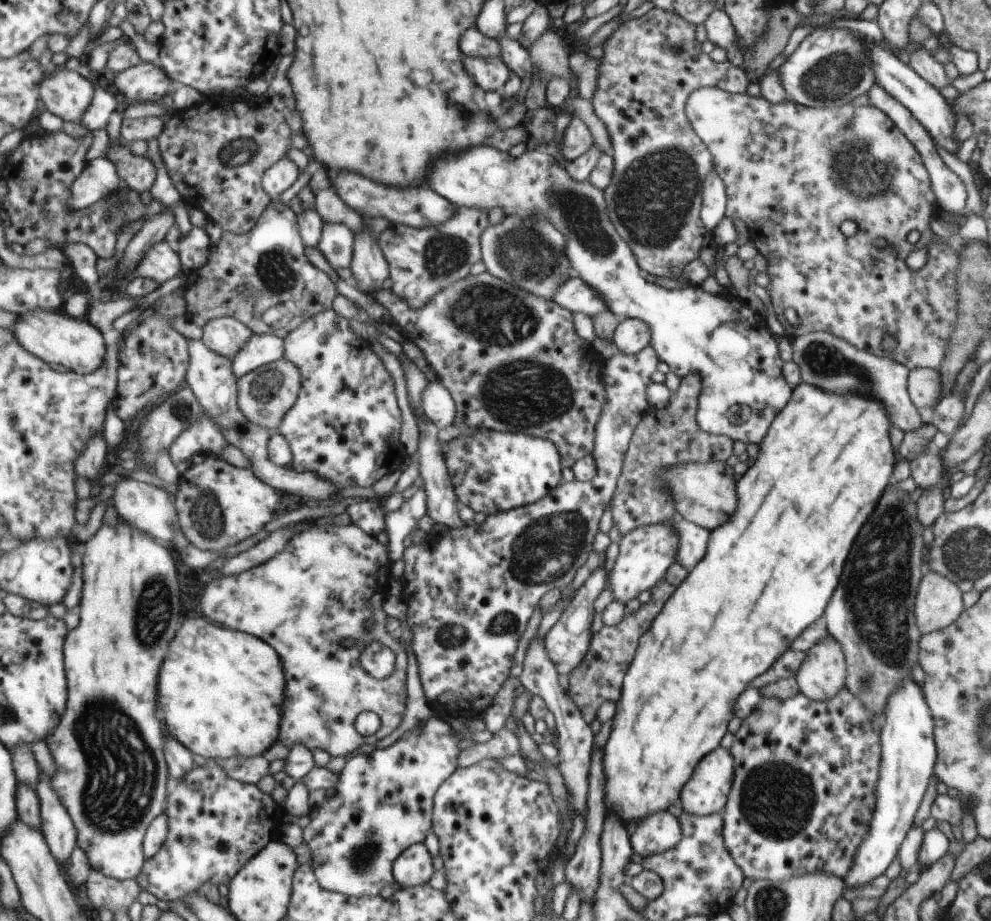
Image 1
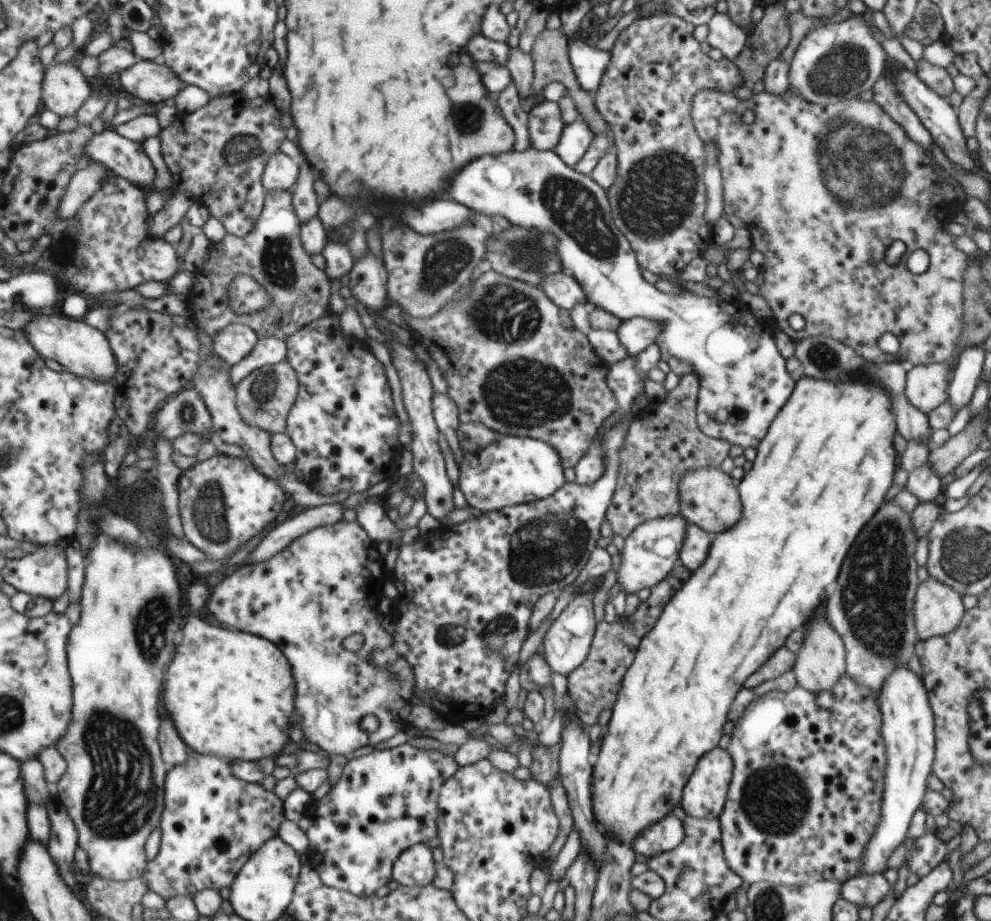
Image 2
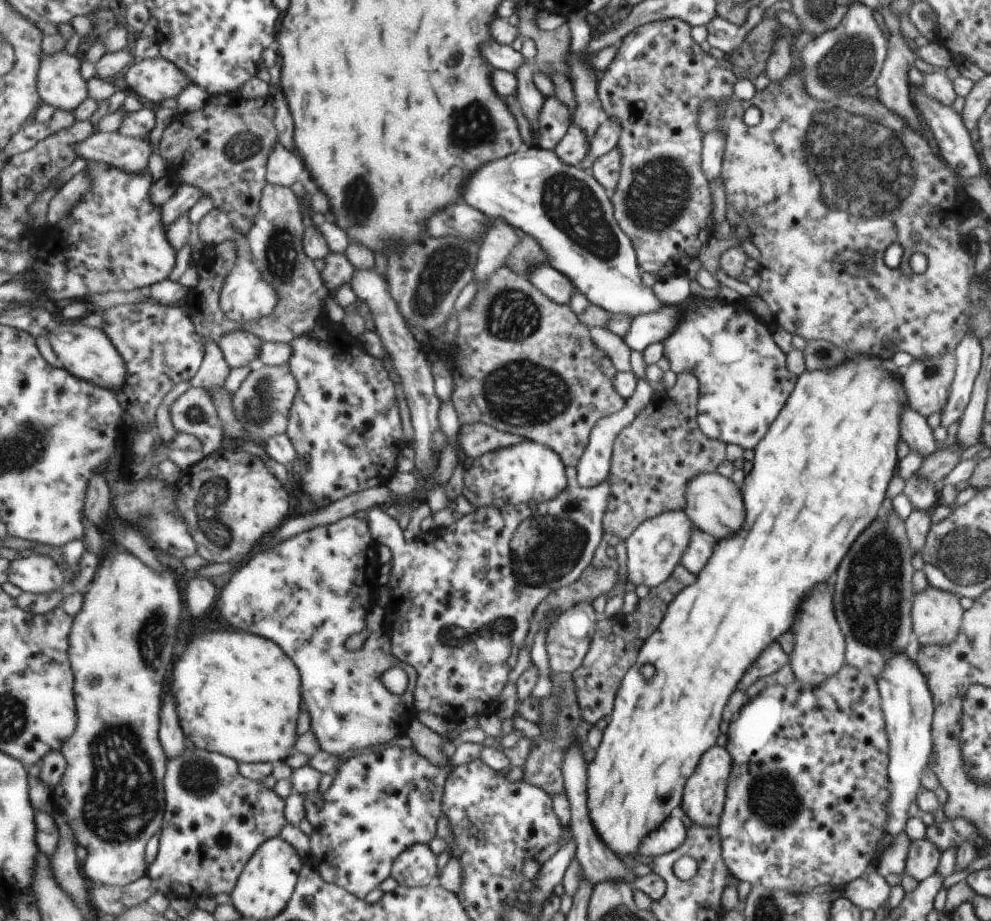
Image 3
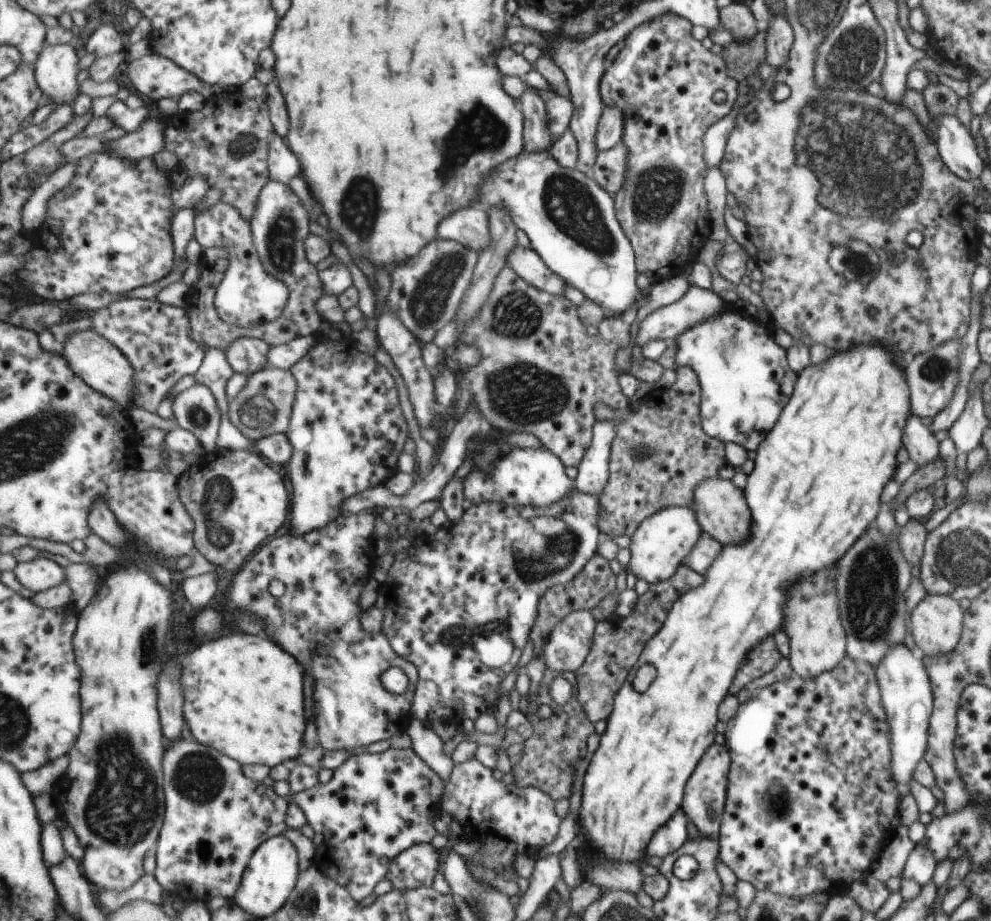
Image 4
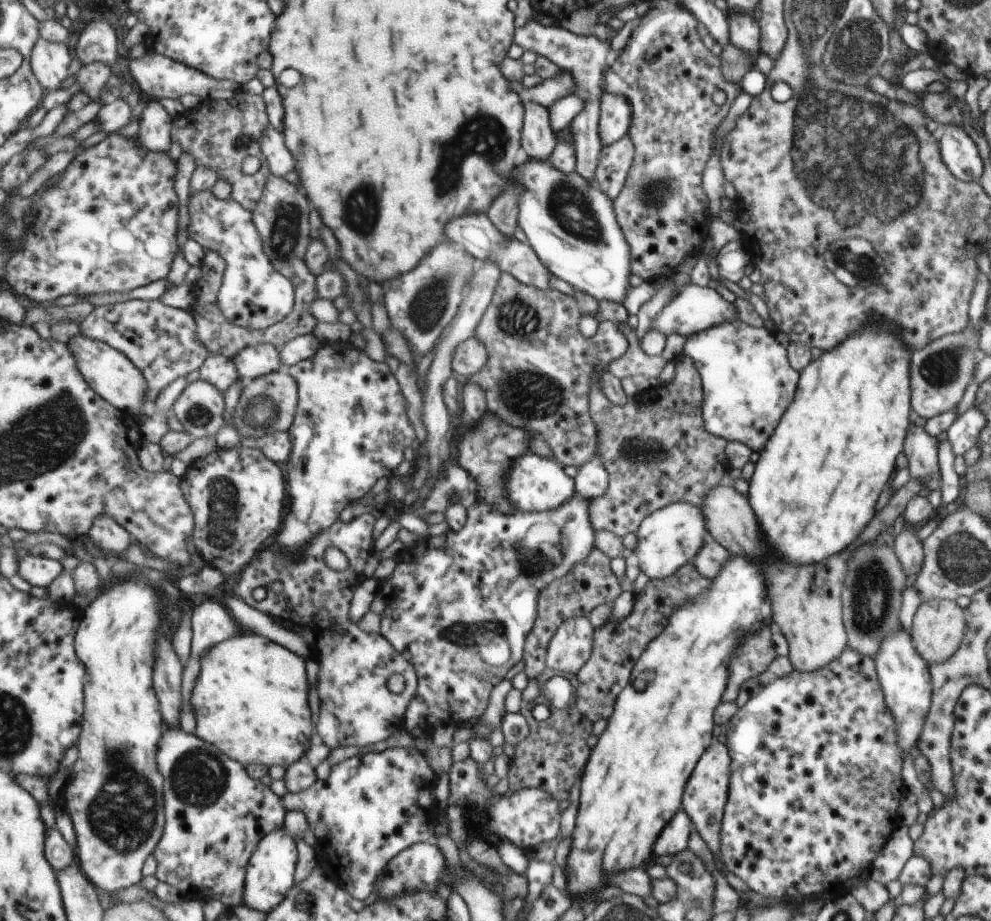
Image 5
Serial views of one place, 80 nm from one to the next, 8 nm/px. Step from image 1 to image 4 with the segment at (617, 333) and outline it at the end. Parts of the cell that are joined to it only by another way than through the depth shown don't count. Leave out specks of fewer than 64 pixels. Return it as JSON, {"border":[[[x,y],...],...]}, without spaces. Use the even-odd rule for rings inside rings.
{"border":[[[689,283],[686,293],[678,301],[654,310],[638,323],[636,338],[631,339],[631,346],[634,344],[640,347],[645,346],[647,341],[654,340],[662,340],[667,343],[692,326],[717,316],[725,308],[729,308],[728,305],[721,301],[719,295],[713,293],[711,289],[702,289]]]}

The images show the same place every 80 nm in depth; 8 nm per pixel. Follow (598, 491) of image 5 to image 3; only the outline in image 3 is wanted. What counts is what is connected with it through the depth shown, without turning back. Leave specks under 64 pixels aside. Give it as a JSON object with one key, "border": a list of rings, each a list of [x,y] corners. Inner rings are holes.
{"border":[[[645,379],[638,380],[638,388],[634,390],[633,396],[625,400],[625,406],[617,413],[609,416],[601,417],[597,424],[593,426],[593,432],[589,436],[589,444],[586,446],[585,452],[582,454],[576,466],[576,480],[580,487],[594,487],[602,483],[608,477],[610,467],[610,456],[612,453],[612,440],[624,426],[627,426],[635,418],[635,415],[647,406],[655,392],[654,387]]]}

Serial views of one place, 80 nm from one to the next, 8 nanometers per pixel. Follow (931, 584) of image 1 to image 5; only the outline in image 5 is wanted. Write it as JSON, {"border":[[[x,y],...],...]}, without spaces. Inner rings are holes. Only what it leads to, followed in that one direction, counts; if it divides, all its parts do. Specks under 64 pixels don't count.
{"border":[[[931,599],[921,601],[912,617],[910,634],[915,650],[928,664],[941,665],[947,661],[959,646],[961,636],[965,632],[963,610],[949,599]]]}

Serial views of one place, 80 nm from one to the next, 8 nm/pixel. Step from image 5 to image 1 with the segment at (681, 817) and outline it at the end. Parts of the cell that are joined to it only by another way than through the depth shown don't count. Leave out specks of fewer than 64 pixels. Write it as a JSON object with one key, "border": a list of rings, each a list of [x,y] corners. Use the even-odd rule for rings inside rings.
{"border":[[[663,811],[635,822],[635,826],[630,828],[628,839],[632,852],[648,857],[673,848],[680,836],[677,818]]]}

